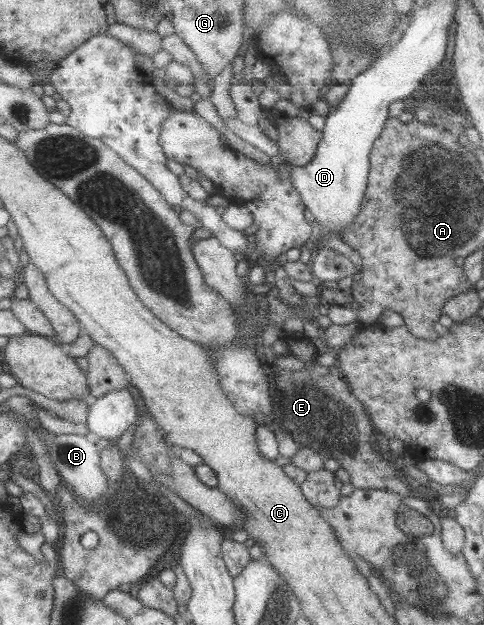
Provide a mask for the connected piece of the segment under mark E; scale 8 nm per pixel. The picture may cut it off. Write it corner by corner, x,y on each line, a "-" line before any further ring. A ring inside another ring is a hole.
285,333
282,335
288,348
287,355
292,355
294,358
302,361
304,367
298,371
288,371
288,369
272,368
272,382
268,387
270,392
270,401
272,401
272,417
273,422
279,424
285,430
295,443
301,447
310,447
311,450
321,451
320,455
325,458
335,459
339,467
348,472
349,483
354,489
380,489
396,493
400,496
408,496
411,494
412,486
407,486
406,483
398,480
391,466
383,460
380,455
371,448
368,439
372,433
372,423
367,414
366,407
362,405
350,393
346,377
336,365
326,367
320,365
315,358
318,356
315,348
312,346
311,339
306,338
306,335
297,333

